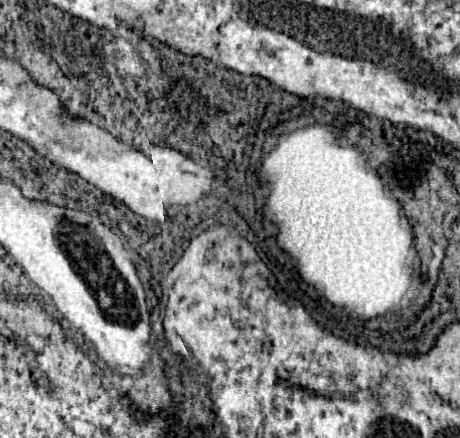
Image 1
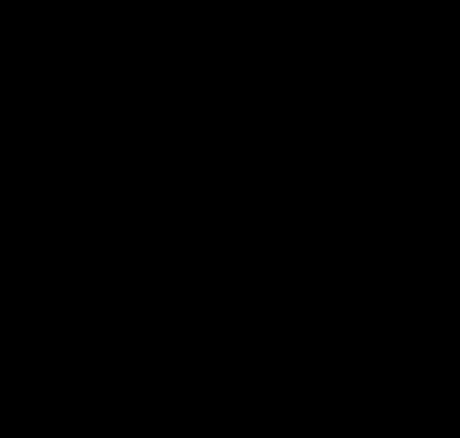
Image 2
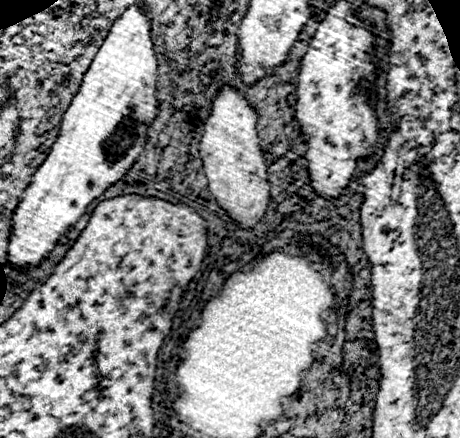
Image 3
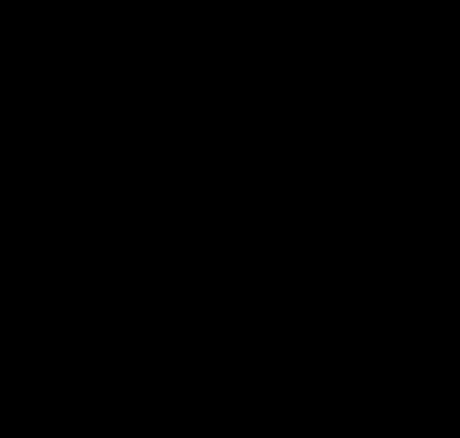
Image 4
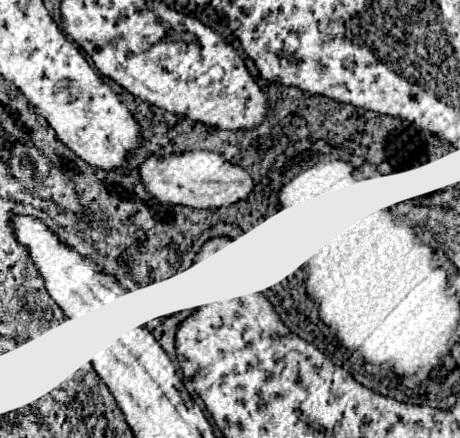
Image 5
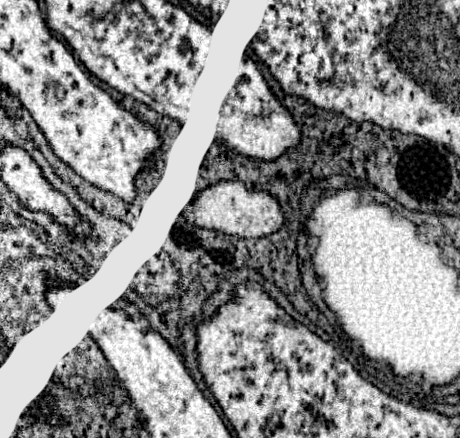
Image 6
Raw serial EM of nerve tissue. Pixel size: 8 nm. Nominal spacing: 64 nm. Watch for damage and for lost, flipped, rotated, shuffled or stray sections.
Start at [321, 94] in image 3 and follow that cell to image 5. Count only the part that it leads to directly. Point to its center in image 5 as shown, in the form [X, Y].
[169, 61]

